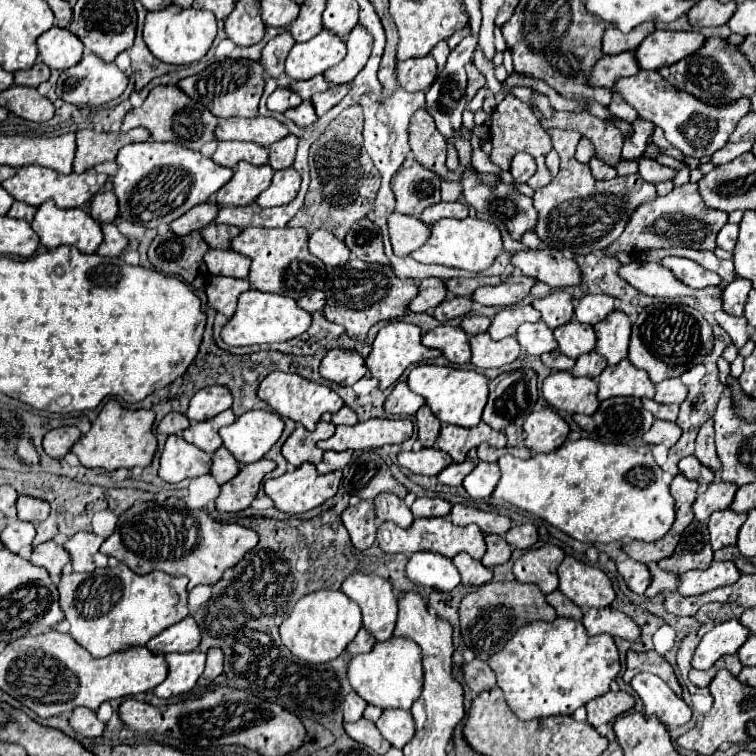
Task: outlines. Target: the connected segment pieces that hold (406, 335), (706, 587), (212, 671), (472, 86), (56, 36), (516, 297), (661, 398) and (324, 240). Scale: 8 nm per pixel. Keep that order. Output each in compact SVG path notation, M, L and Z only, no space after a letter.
M392 321L378 331L378 335L374 339L374 345L372 345L372 351L366 359L366 367L370 369L370 375L380 381L380 389L386 391L388 387L392 387L400 379L400 375L410 365L420 363L422 359L428 359L430 351L420 343L420 337L422 337L420 327L404 323L404 321Z
M714 561L712 567L704 569L704 571L686 571L684 577L680 577L678 593L684 597L702 595L702 593L714 591L718 587L734 585L738 581L738 577L740 577L740 573L732 561L724 561L724 563Z
M212 647L212 649L208 649L208 661L206 661L206 669L204 669L204 673L200 675L200 679L198 679L198 685L200 687L206 687L206 685L210 685L220 673L222 673L222 651L218 649L218 647Z
M472 61L466 63L466 73L468 73L468 89L466 89L466 95L468 95L468 101L470 101L470 99L484 87L486 79L484 79L484 75L476 69L476 65L474 65Z
M52 27L38 39L38 51L40 61L44 61L50 69L64 71L82 59L84 45L68 29Z
M514 273L506 277L500 285L496 287L480 287L476 289L470 299L480 303L480 305L490 305L490 307L508 307L520 303L528 293L530 287L534 285L534 279L528 279L526 275Z
M676 377L676 379L666 379L666 381L656 385L654 401L658 401L658 403L678 403L680 405L686 399L686 395L688 395L688 389Z
M318 229L308 237L308 251L316 255L324 265L330 265L330 267L348 263L348 257L350 257L350 251L348 247L344 247L344 241L336 239L326 229Z

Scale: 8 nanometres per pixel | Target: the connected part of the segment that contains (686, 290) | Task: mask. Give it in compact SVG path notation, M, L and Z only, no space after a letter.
M632 261L628 265L622 265L618 269L618 275L626 283L630 283L634 289L638 289L640 293L654 295L654 297L666 297L666 293L668 295L692 295L692 297L702 297L702 295L716 297L720 293L720 287L706 287L704 291L690 291L690 287L684 287L684 283L676 281L674 275L660 263Z

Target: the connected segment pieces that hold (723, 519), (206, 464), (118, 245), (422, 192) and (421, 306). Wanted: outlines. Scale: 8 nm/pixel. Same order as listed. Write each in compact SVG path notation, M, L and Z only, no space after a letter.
M732 509L712 513L710 521L708 521L712 549L718 551L726 545L736 545L738 531L740 531L744 521L746 521L746 515L744 513L734 513Z
M170 435L160 457L160 479L168 483L180 483L210 473L212 457L198 447L186 443L182 437Z
M108 223L108 225L102 225L102 243L98 247L98 255L106 255L106 257L116 257L120 255L126 245L128 245L128 239L118 231L118 227L114 223Z
M410 157L402 163L400 171L392 177L392 191L396 197L396 211L418 217L426 207L440 203L440 177Z
M424 279L418 285L418 295L410 301L408 311L410 313L428 313L432 311L440 301L444 301L444 297L448 295L448 291L444 291L444 281L442 279Z

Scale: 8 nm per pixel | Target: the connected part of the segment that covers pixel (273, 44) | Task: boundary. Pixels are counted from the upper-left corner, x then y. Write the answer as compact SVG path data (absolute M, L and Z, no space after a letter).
M288 31L280 33L268 41L268 45L264 47L262 57L260 57L266 77L278 77L284 73L284 61L286 61L286 55L290 53L290 49L294 47L294 43L296 41L292 39L292 35L288 35Z

